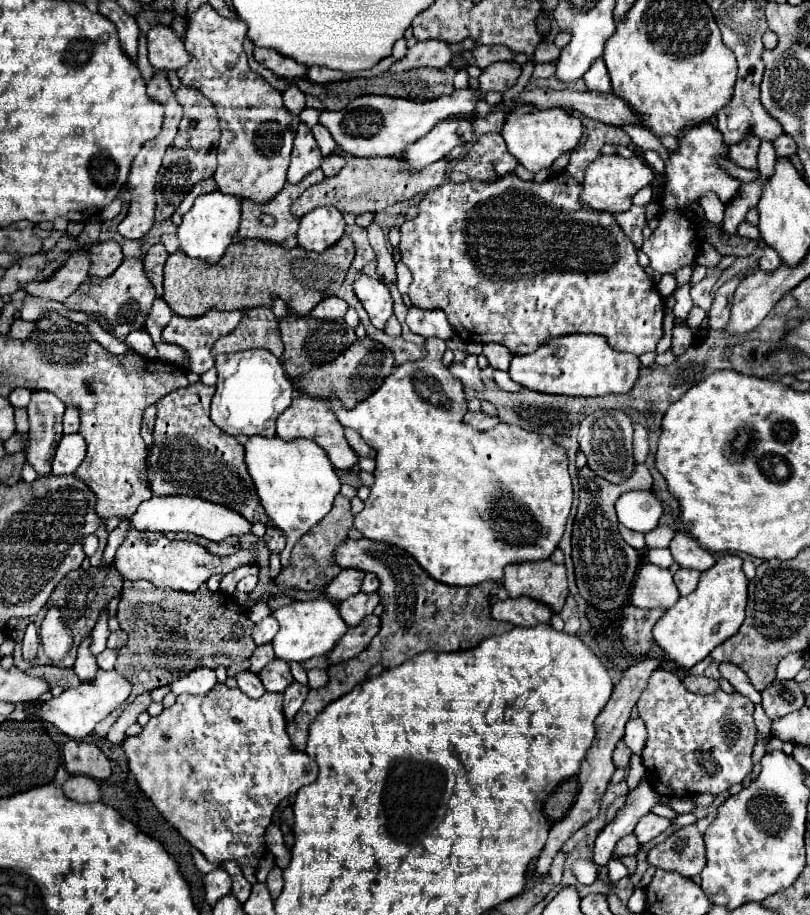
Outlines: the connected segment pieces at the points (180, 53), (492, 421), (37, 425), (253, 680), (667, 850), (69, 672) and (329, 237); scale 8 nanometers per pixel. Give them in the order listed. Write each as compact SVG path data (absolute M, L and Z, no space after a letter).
M158 24L148 32L148 60L154 70L178 70L188 64L188 52L170 26Z
M466 412L464 422L470 424L472 428L476 428L476 430L482 432L482 430L490 430L490 428L494 428L500 420L498 420L498 418L490 418L490 416L482 414L482 412Z
M36 390L28 404L28 452L26 462L36 470L38 476L52 472L50 464L56 454L58 442L62 440L62 414L64 404L50 392Z
M250 670L240 672L240 674L236 676L236 680L238 680L238 688L240 688L246 696L250 696L250 698L260 698L260 696L266 692L266 688L262 686L260 678L258 678L256 674L252 674Z
M694 824L680 828L668 836L666 842L656 844L648 852L648 864L660 870L678 872L686 878L698 876L706 866L706 848L702 834Z
M32 666L28 670L24 670L28 676L42 676L46 682L50 682L54 686L62 686L64 690L80 686L80 680L76 676L76 672L72 668L56 668L56 666Z
M320 206L300 218L298 246L312 252L324 252L344 236L344 216L332 206Z

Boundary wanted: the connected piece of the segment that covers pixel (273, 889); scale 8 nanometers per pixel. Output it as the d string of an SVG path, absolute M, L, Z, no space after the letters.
M272 868L272 870L270 870L268 880L266 880L266 886L268 886L268 890L270 890L270 896L272 896L272 898L280 896L282 886L284 886L284 882L282 882L282 870L280 870L280 868Z

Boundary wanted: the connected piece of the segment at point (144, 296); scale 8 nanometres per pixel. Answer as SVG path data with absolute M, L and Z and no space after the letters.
M126 258L120 264L120 268L116 270L116 274L112 274L104 280L88 276L80 284L80 288L64 300L64 306L72 312L84 312L88 316L104 318L112 328L112 336L116 336L118 340L124 340L130 332L144 328L146 316L152 310L154 298L156 298L154 286L150 284L150 280L144 274L142 260L140 258Z

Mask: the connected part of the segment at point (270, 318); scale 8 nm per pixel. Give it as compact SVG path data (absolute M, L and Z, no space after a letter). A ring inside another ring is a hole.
M270 308L248 310L240 326L234 332L222 336L214 344L212 354L230 354L230 352L242 352L250 348L264 348L270 350L276 358L282 358L284 346L280 342L278 320Z

